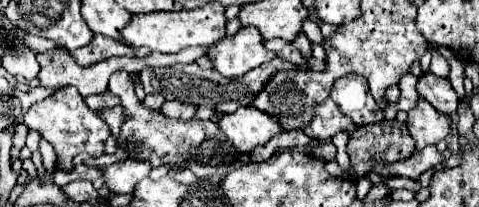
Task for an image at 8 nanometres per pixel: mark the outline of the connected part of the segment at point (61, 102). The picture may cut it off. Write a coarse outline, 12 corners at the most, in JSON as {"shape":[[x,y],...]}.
{"shape":[[75,87],[37,101],[27,127],[55,153],[55,167],[73,157],[103,155],[109,125]]}

